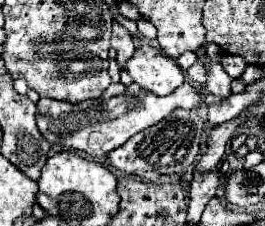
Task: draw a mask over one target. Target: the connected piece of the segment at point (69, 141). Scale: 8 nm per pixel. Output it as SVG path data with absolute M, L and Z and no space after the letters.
M111 83L99 101L85 101L79 105L71 105L71 103L57 101L57 99L39 99L35 117L37 117L37 127L39 127L41 135L51 145L85 151L91 157L105 157L111 149L121 147L135 133L163 121L175 109L193 111L193 109L201 107L205 103L205 97L207 97L205 91L195 89L189 83L181 85L167 97L153 95L145 89L141 89L137 83L131 83L131 85Z

